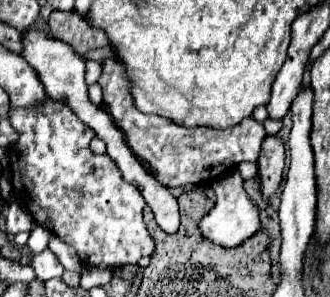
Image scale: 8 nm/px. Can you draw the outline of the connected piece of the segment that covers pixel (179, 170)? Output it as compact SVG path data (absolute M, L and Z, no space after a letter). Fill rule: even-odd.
M114 58L102 60L102 76L98 84L104 90L104 106L114 118L116 126L124 132L126 144L164 186L200 184L208 180L212 172L218 178L220 174L228 172L230 168L236 168L244 160L250 162L258 160L266 132L264 126L254 118L244 118L236 126L218 130L210 126L188 128L174 124L166 118L160 118L156 114L144 114L134 106L134 100L130 96L130 80L124 72L124 66ZM162 128L164 128L164 140L162 140ZM166 128L168 128L168 146L166 146Z

